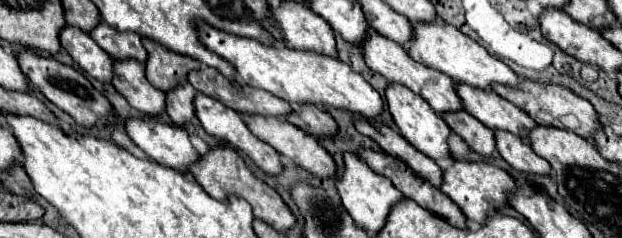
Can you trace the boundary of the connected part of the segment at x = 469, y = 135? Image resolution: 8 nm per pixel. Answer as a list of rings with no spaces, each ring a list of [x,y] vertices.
[[[462,111],[462,113],[442,113],[442,119],[476,153],[480,153],[482,157],[492,157],[492,153],[496,151],[496,139],[494,139],[494,133],[486,125],[482,125],[478,119],[474,119],[466,111]]]

